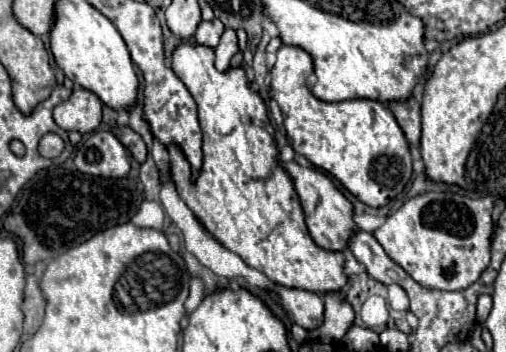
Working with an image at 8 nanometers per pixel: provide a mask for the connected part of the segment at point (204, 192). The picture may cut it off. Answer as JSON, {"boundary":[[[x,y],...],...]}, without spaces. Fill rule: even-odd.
{"boundary":[[[190,39],[174,49],[172,71],[180,77],[180,81],[186,85],[186,89],[194,97],[198,105],[198,121],[204,135],[204,165],[194,185],[190,183],[190,173],[186,173],[190,171],[190,167],[186,165],[182,151],[178,147],[168,147],[170,173],[172,173],[180,199],[188,205],[194,217],[204,225],[204,229],[216,241],[220,241],[228,251],[240,255],[248,267],[258,269],[276,285],[306,289],[314,293],[340,291],[348,283],[348,275],[342,271],[346,257],[342,251],[320,249],[312,241],[304,223],[302,207],[294,191],[292,179],[280,167],[274,127],[270,125],[266,105],[260,99],[260,95],[250,89],[244,69],[236,67],[236,69],[228,69],[226,73],[216,71],[214,49],[204,47],[204,45],[194,45]]]}

